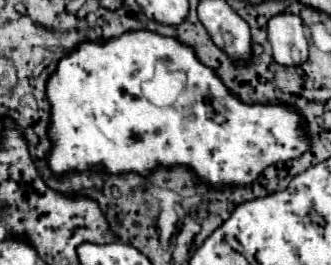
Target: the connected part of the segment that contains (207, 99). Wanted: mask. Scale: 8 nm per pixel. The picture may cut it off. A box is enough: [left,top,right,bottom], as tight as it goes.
[45,30,311,188]

